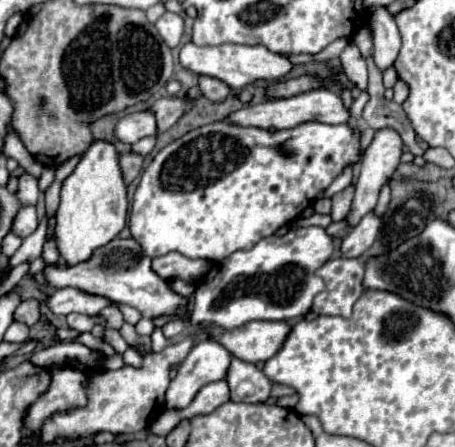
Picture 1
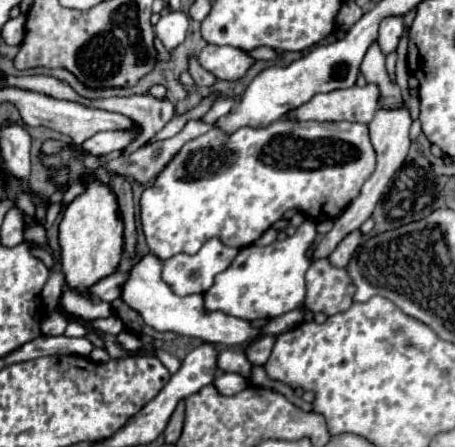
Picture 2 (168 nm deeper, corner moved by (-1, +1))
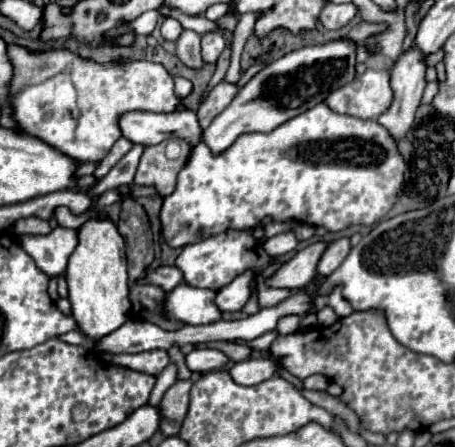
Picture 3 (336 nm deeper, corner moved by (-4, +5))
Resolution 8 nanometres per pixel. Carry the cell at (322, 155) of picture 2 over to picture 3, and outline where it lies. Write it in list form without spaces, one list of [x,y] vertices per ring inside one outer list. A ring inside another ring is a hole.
[[[325,103],[285,121],[271,133],[245,133],[219,155],[205,145],[203,139],[193,147],[185,167],[177,175],[177,185],[171,195],[163,199],[159,221],[163,239],[169,247],[179,249],[199,243],[207,237],[229,229],[249,231],[265,217],[273,221],[299,221],[325,227],[327,231],[341,231],[355,223],[377,223],[393,207],[403,185],[405,163],[397,153],[397,143],[387,129],[377,121],[363,121],[351,115],[333,113]]]

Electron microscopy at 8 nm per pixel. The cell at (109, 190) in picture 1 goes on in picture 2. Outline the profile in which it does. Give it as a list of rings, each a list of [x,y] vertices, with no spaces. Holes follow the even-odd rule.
[[[86,181],[86,191],[78,195],[64,213],[60,223],[60,247],[62,247],[62,269],[70,289],[82,297],[90,297],[90,287],[100,279],[118,271],[122,249],[124,249],[124,223],[118,215],[118,201],[112,189],[100,181]]]

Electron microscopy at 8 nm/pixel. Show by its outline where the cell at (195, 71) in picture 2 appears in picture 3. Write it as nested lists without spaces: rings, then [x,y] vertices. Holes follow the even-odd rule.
[[[183,31],[177,39],[177,57],[191,69],[201,69],[203,57],[201,57],[201,35],[195,31]]]

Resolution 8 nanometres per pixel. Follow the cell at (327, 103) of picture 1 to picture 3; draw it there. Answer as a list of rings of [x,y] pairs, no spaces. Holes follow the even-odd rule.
[[[367,69],[349,85],[333,91],[323,103],[337,113],[347,113],[359,119],[377,119],[393,99],[389,87],[389,71]]]

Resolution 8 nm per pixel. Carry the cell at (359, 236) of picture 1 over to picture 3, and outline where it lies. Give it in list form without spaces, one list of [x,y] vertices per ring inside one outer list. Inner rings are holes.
[[[341,237],[341,239],[329,243],[327,251],[323,253],[323,257],[321,257],[319,265],[317,265],[317,273],[321,273],[323,277],[331,275],[345,261],[349,251],[351,251],[351,245],[349,245],[347,237]]]

